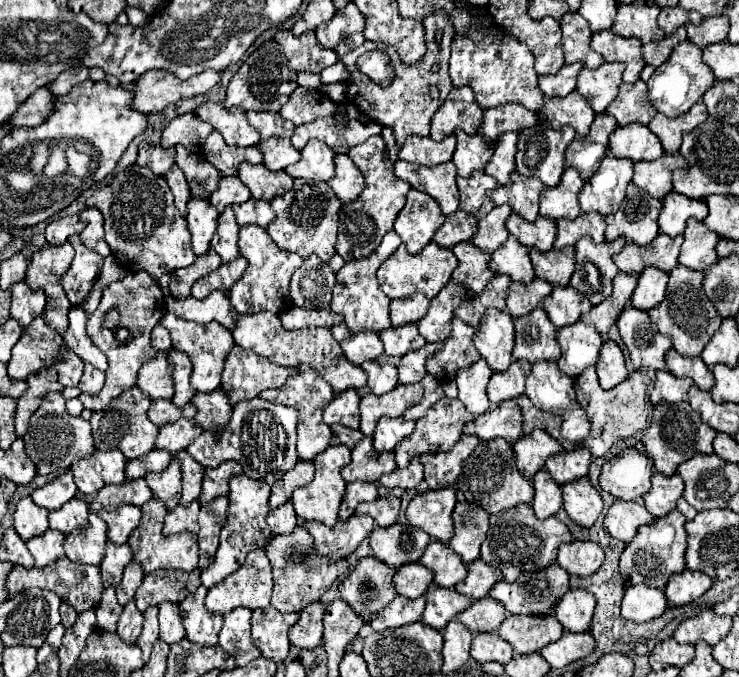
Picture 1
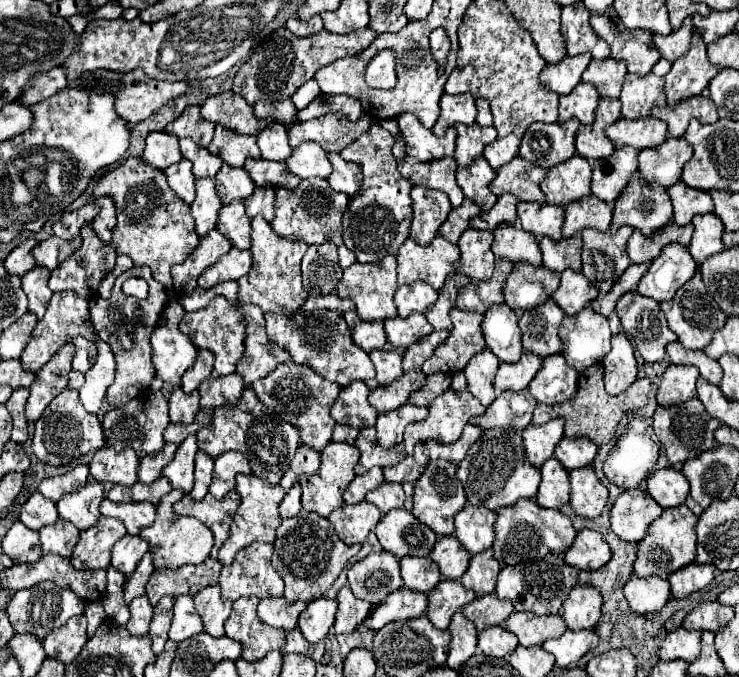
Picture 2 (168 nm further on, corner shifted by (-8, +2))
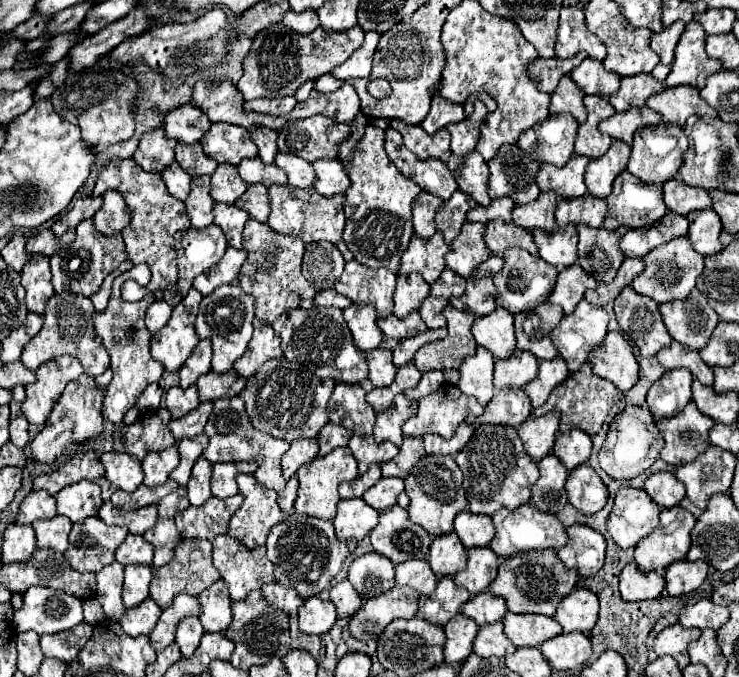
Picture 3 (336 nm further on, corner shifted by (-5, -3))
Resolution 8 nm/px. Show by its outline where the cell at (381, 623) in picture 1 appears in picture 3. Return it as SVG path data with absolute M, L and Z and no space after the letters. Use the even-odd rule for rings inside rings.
M395 585L377 597L369 597L353 617L349 617L347 629L361 641L377 639L393 619L411 619L417 613L417 599L417 591Z

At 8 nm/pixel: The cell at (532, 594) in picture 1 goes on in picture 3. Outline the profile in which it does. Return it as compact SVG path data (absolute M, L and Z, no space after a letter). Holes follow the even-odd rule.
M553 549L545 551L527 551L521 555L515 555L513 559L503 559L499 565L499 573L489 585L489 591L497 597L503 597L507 601L507 609L511 613L541 613L541 615L555 615L555 609L559 601L573 591L577 585L577 571L567 569Z

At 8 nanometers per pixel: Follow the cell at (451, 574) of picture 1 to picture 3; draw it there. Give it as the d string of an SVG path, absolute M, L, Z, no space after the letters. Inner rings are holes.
M447 533L447 535L433 539L427 561L437 577L453 575L453 573L465 569L467 549L459 541L457 533Z

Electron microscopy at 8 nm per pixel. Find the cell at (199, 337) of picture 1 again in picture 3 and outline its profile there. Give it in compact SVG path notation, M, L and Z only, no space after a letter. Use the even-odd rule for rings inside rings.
M237 283L221 285L211 295L205 295L201 299L199 313L195 319L195 329L197 329L199 339L211 339L211 343L213 343L211 369L215 373L229 371L233 367L233 363L245 353L247 343L251 341L251 335L253 335L253 317L255 317L253 295L241 291L241 287Z

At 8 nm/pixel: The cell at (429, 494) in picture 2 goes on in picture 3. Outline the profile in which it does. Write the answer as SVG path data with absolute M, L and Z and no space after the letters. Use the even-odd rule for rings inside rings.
M423 455L413 471L403 479L405 493L409 495L409 519L421 525L429 535L439 537L453 531L453 519L467 509L467 497L463 489L463 475L451 455Z

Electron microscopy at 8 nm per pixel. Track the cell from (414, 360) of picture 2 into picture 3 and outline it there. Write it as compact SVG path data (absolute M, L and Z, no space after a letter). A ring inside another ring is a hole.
M427 329L425 333L417 333L415 337L401 339L399 345L393 349L393 363L395 363L395 367L401 367L401 365L409 363L419 347L423 347L425 343L443 339L445 335L447 335L447 329Z

